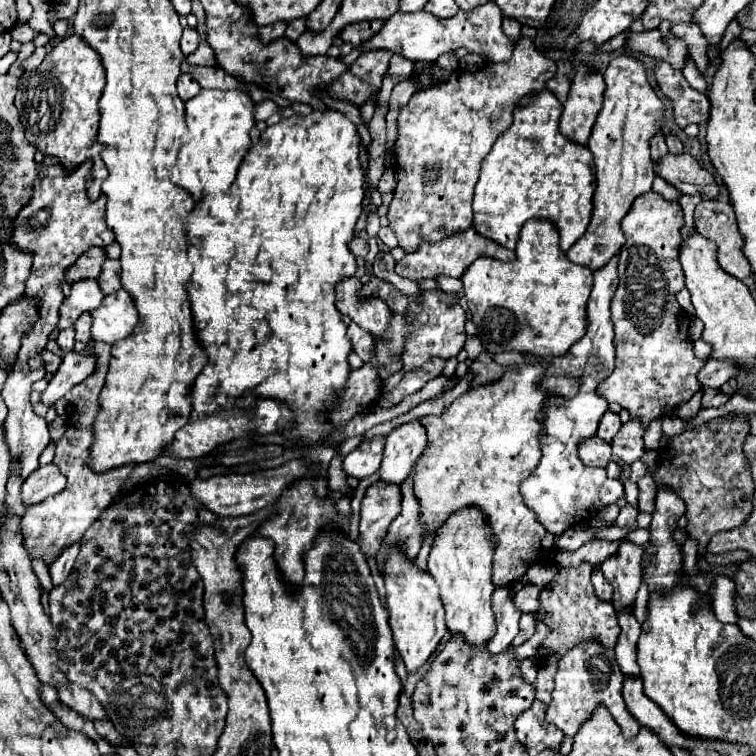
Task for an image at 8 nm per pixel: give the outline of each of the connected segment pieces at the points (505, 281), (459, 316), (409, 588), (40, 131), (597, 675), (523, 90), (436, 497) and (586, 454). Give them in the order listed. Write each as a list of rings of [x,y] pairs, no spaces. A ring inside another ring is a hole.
[[[547,220],[523,226],[513,262],[479,258],[461,278],[479,340],[491,352],[521,352],[541,358],[565,356],[587,330],[587,298],[593,272],[573,264],[559,250],[559,232]]]
[[[369,280],[369,284],[365,284],[361,288],[361,298],[371,298],[371,296],[377,296],[381,298],[391,312],[397,312],[397,314],[403,314],[407,318],[411,318],[411,326],[413,326],[413,332],[405,338],[405,352],[403,352],[403,362],[405,362],[405,372],[407,370],[415,370],[415,366],[423,366],[423,362],[429,362],[431,358],[439,356],[443,360],[449,360],[449,358],[455,358],[461,350],[463,350],[463,344],[467,340],[467,334],[465,334],[465,312],[459,304],[453,304],[453,294],[447,294],[447,292],[423,292],[421,298],[423,298],[423,304],[417,304],[415,300],[403,296],[393,284],[385,282],[385,280]]]
[[[391,554],[391,558],[387,558],[385,588],[395,648],[399,650],[407,672],[415,674],[429,660],[447,632],[443,622],[443,604],[439,602],[439,586],[435,586],[435,580],[427,572],[421,572],[413,562],[407,562],[403,554]]]
[[[71,34],[65,40],[61,40],[57,46],[53,46],[53,50],[45,56],[45,60],[41,62],[41,66],[37,70],[25,72],[19,78],[19,90],[17,90],[17,98],[15,98],[15,106],[17,106],[17,110],[21,110],[21,124],[25,126],[25,138],[39,152],[43,152],[45,156],[55,156],[65,170],[75,170],[77,166],[81,166],[87,160],[93,162],[91,176],[87,182],[89,200],[97,200],[97,196],[101,196],[99,186],[109,174],[103,160],[99,158],[103,148],[97,144],[97,126],[99,126],[97,102],[101,98],[103,86],[105,86],[105,70],[103,70],[103,64],[99,62],[99,56],[81,38],[75,38],[75,34]],[[27,116],[39,116],[39,120],[29,122]]]
[[[583,642],[583,646],[575,646],[575,650],[569,650],[561,660],[555,674],[555,690],[553,700],[545,712],[545,722],[557,726],[565,736],[575,736],[579,726],[589,720],[597,706],[605,706],[619,728],[623,730],[625,738],[633,738],[639,734],[639,722],[629,714],[625,708],[623,696],[623,674],[619,670],[619,664],[615,662],[615,652],[607,650],[605,646],[599,646],[599,642]]]
[[[519,38],[513,56],[507,62],[489,64],[489,72],[455,72],[445,82],[419,88],[397,116],[397,140],[393,146],[397,186],[389,204],[389,228],[399,238],[399,248],[415,252],[423,242],[439,242],[471,226],[473,188],[479,178],[479,166],[491,152],[497,136],[513,122],[513,110],[523,96],[537,94],[557,72],[557,64],[539,54],[529,38]]]
[[[547,362],[541,364],[525,364],[519,366],[517,372],[513,374],[505,374],[501,380],[491,382],[491,384],[483,384],[477,388],[471,388],[469,392],[465,392],[463,396],[459,396],[455,402],[451,402],[451,406],[441,414],[441,416],[423,416],[419,422],[423,422],[425,430],[427,430],[427,446],[421,454],[421,458],[417,460],[415,466],[415,476],[413,476],[413,492],[415,498],[419,500],[421,506],[421,522],[423,522],[423,538],[427,534],[437,534],[437,530],[445,524],[445,520],[461,510],[461,508],[477,508],[485,514],[487,524],[493,530],[493,536],[497,540],[495,544],[495,552],[493,552],[493,572],[491,572],[491,580],[493,586],[509,586],[517,580],[521,580],[527,572],[529,566],[537,564],[537,562],[549,562],[555,564],[559,568],[567,568],[567,566],[577,566],[579,562],[587,560],[587,562],[595,562],[595,566],[599,566],[599,562],[603,562],[605,558],[609,558],[611,554],[617,552],[619,542],[607,542],[607,540],[589,540],[585,542],[581,548],[569,552],[569,550],[557,550],[555,552],[555,542],[553,542],[553,534],[543,530],[543,526],[539,526],[539,522],[535,522],[535,512],[527,510],[527,506],[523,504],[523,498],[519,494],[519,484],[521,480],[525,480],[531,470],[535,470],[535,466],[539,464],[541,458],[541,410],[543,410],[543,402],[547,400],[547,394],[563,394],[563,396],[571,396],[577,394],[579,390],[579,378],[571,378],[571,376],[543,376],[543,370],[547,368]],[[543,376],[543,382],[539,384],[537,380]]]
[[[593,436],[587,442],[581,442],[581,446],[579,446],[579,458],[587,466],[605,468],[607,462],[609,462],[609,458],[611,458],[611,446],[607,442],[599,442],[599,438]]]

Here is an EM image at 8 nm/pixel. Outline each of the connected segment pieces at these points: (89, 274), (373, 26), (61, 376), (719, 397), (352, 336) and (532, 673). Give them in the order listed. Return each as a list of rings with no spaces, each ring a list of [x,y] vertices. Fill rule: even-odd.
[[[95,248],[95,250],[87,250],[85,254],[81,254],[75,264],[71,264],[67,268],[67,282],[77,282],[77,280],[85,280],[85,278],[97,278],[101,264],[105,262],[103,258],[103,248]]]
[[[371,20],[371,22],[359,22],[359,24],[349,24],[339,32],[339,38],[345,42],[351,42],[355,48],[359,46],[359,42],[365,42],[367,38],[371,38],[373,34],[377,34],[381,30],[383,22],[381,20]]]
[[[67,352],[55,376],[51,378],[47,390],[41,394],[41,402],[45,406],[53,406],[59,398],[63,398],[73,386],[81,384],[95,370],[95,356],[83,356],[77,352]]]
[[[703,388],[703,400],[701,406],[703,408],[711,408],[711,406],[721,406],[729,400],[729,394],[721,392],[721,388]]]
[[[353,322],[349,324],[347,336],[349,336],[349,340],[351,340],[351,346],[353,346],[353,350],[359,354],[359,358],[361,358],[365,364],[373,362],[373,360],[371,360],[373,338],[371,338],[371,336],[369,336],[365,330],[359,330],[359,328],[357,328]]]
[[[537,656],[524,659],[520,662],[519,667],[521,670],[521,674],[527,683],[532,684],[535,681],[539,665],[540,659]]]

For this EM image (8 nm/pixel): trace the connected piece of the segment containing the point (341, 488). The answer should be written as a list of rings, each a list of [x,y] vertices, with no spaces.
[[[339,454],[329,464],[329,488],[337,490],[337,492],[347,492],[347,476],[345,476],[345,472],[341,468]]]

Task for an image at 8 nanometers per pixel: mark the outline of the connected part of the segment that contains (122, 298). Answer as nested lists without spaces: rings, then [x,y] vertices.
[[[117,290],[111,296],[105,296],[101,306],[91,312],[93,326],[91,338],[95,342],[115,344],[117,340],[127,338],[135,324],[139,322],[139,314],[131,302],[131,296],[123,290]]]

